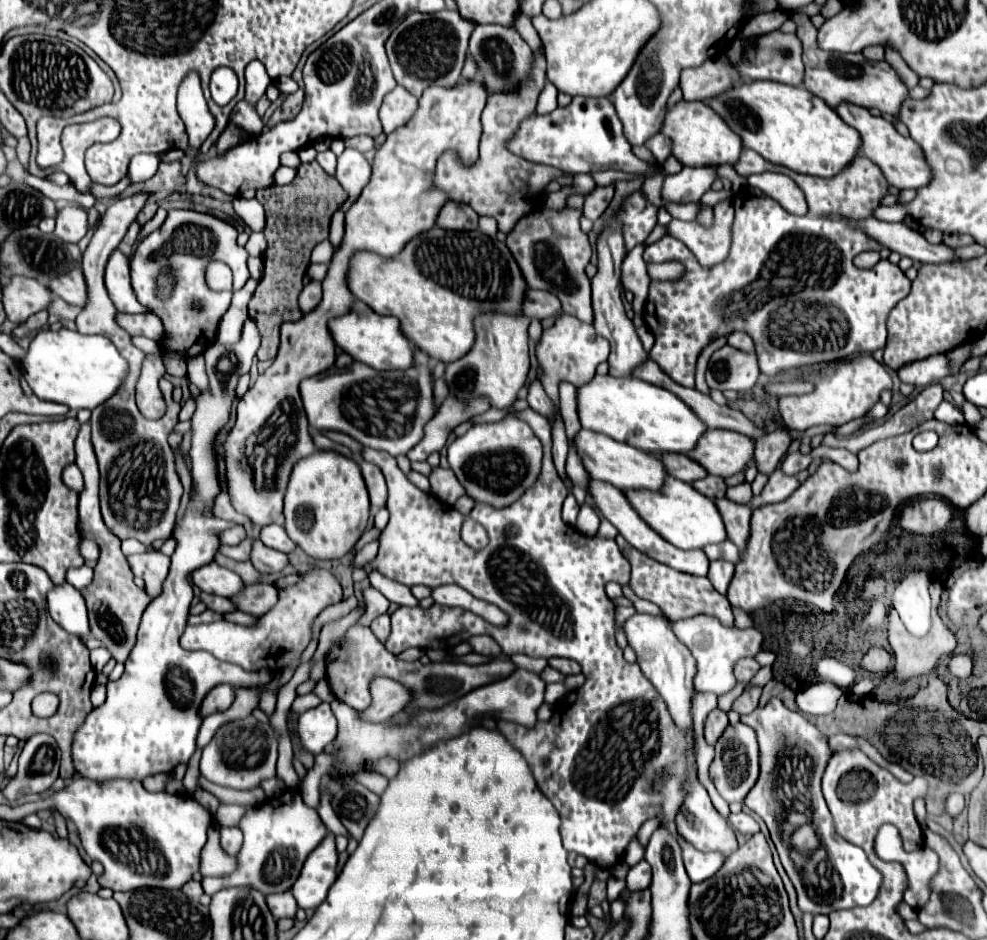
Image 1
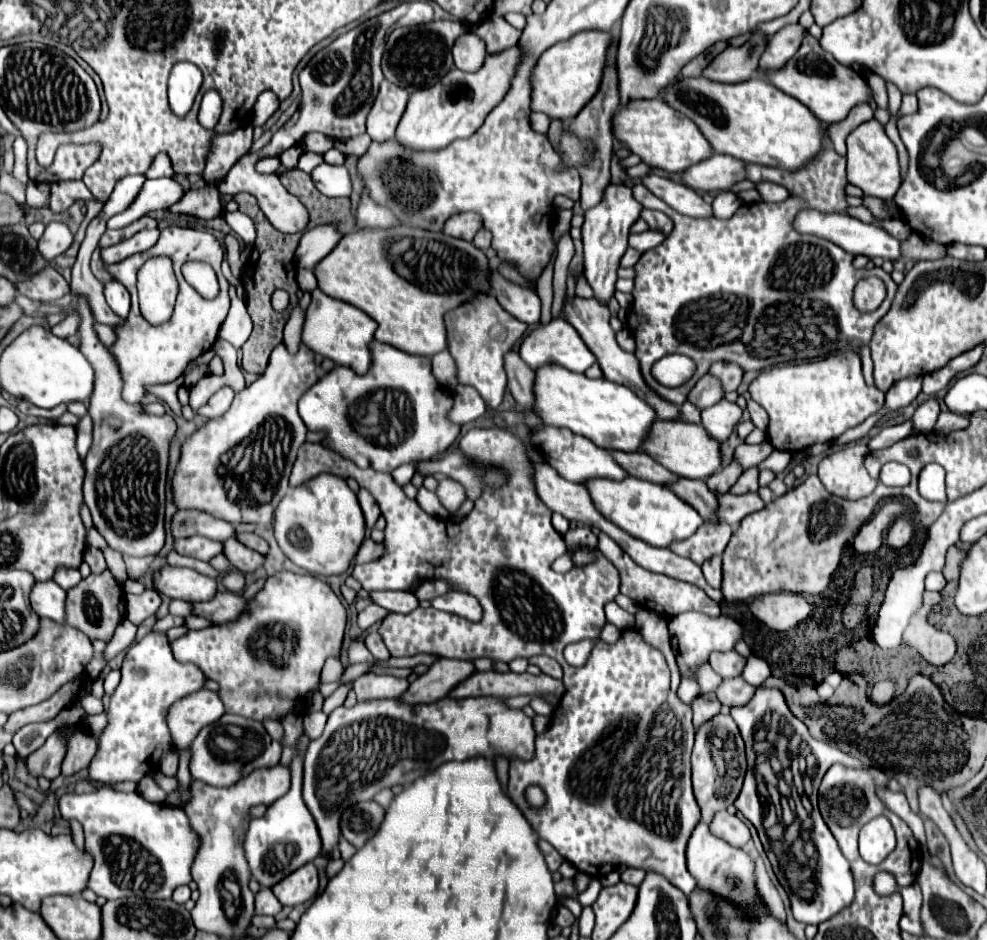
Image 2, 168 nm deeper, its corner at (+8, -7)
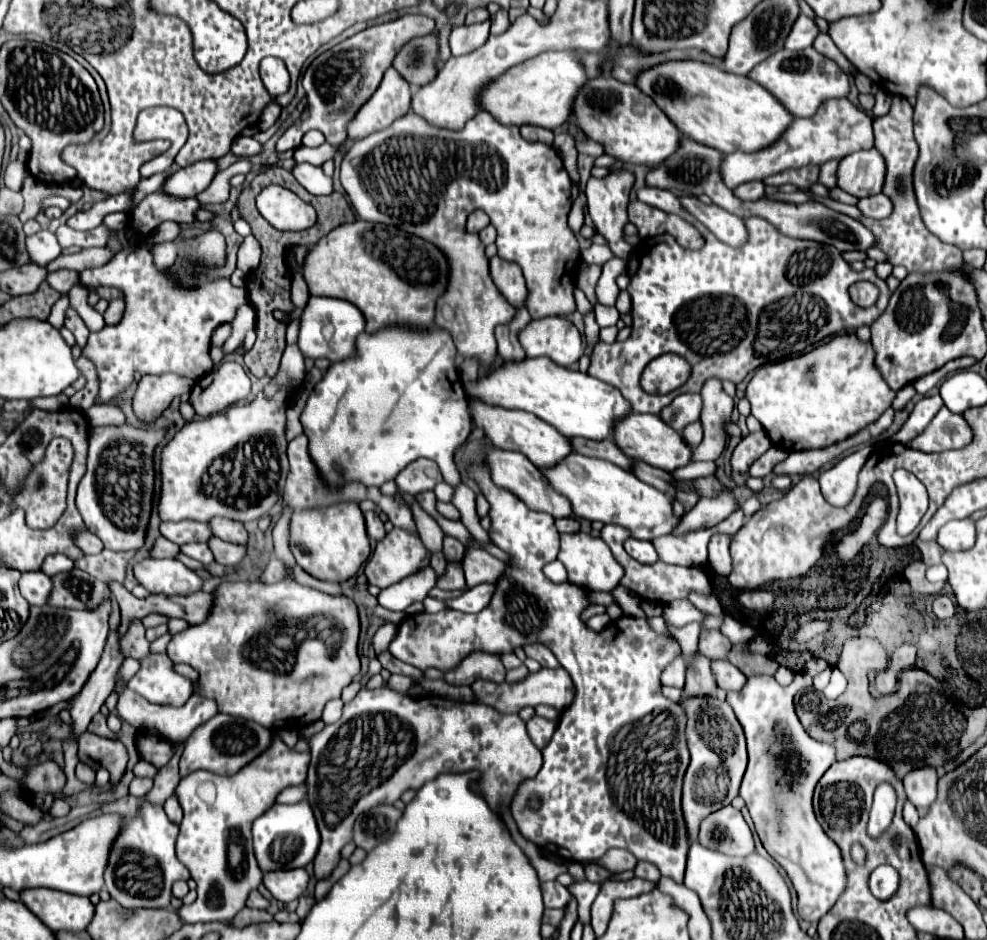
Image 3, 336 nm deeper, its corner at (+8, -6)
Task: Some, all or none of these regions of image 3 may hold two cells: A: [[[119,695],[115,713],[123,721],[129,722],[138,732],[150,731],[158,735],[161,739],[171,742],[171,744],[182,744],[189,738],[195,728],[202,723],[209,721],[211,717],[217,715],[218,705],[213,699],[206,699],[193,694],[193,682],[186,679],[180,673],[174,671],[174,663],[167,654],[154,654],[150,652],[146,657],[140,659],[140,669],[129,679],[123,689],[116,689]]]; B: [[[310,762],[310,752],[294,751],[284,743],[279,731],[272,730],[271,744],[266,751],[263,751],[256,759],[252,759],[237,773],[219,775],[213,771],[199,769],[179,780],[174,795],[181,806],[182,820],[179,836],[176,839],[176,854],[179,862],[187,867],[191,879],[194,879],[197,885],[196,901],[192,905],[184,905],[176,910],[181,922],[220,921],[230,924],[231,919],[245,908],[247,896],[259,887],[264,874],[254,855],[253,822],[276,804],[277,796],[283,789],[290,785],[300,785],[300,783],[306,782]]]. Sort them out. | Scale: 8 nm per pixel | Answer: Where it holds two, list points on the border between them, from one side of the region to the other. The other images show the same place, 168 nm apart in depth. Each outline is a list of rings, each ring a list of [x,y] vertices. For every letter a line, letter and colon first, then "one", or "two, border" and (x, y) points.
A: two, border (126, 686), (140, 694), (148, 702), (173, 707), (181, 706), (192, 693)
B: one

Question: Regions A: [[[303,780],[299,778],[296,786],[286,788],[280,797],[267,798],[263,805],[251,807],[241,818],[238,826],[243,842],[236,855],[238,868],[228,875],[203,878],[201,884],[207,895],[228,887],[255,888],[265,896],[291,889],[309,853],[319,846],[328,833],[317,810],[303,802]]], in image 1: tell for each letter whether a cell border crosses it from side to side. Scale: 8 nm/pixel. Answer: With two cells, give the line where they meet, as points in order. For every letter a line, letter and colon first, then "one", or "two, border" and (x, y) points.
A: one

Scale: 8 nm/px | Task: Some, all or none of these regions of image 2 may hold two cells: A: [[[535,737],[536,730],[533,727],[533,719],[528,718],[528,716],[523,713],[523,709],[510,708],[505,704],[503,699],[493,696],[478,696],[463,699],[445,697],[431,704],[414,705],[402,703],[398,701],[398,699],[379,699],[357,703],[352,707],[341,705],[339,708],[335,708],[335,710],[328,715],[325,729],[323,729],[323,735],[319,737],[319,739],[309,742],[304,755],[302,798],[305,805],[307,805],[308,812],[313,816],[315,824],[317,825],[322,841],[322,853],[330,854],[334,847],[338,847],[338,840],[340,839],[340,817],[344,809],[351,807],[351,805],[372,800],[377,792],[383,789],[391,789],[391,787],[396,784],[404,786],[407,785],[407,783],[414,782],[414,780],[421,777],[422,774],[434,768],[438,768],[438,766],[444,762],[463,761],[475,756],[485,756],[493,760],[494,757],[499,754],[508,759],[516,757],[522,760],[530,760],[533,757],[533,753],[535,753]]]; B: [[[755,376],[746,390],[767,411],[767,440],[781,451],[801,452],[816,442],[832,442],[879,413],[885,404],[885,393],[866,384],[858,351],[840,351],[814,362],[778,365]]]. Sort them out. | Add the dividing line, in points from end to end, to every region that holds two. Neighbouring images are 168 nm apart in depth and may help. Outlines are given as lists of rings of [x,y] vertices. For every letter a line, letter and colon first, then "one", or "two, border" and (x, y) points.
A: one
B: one

